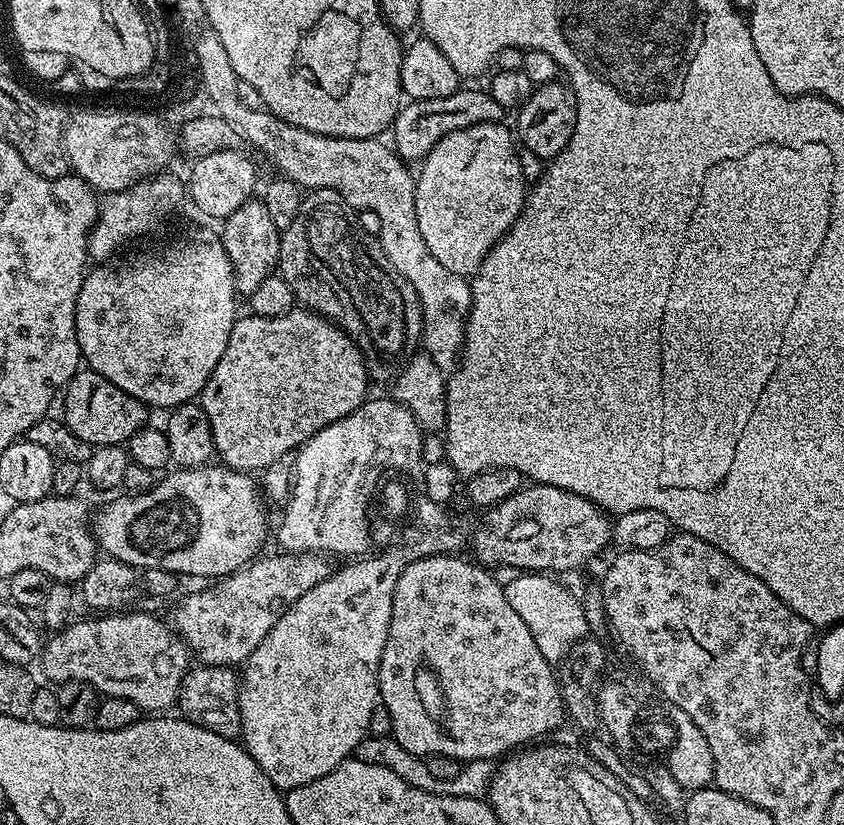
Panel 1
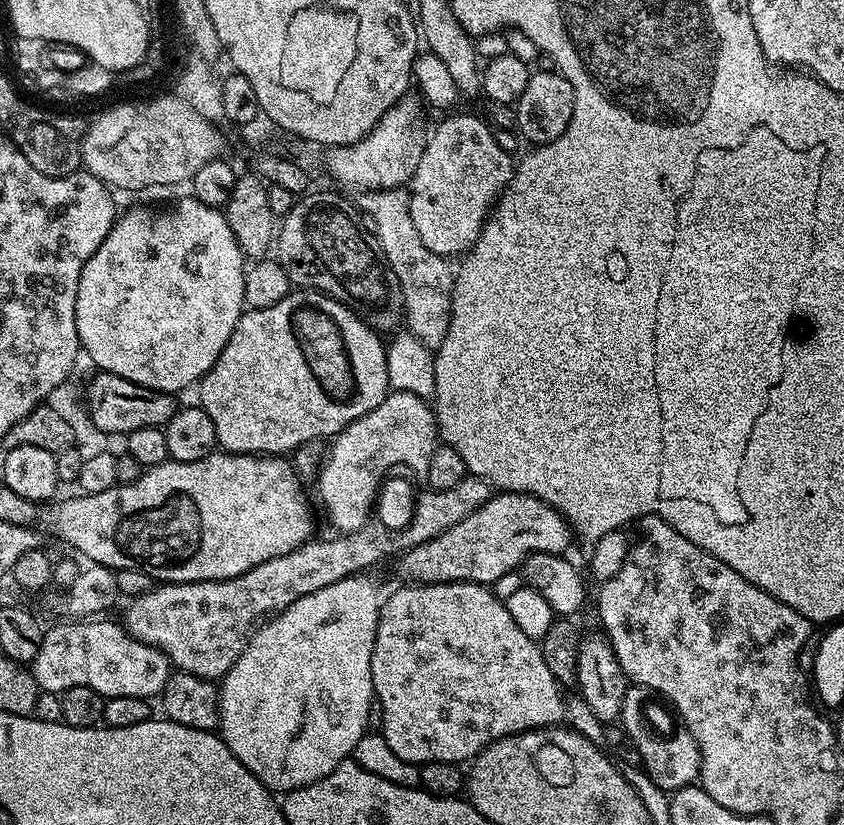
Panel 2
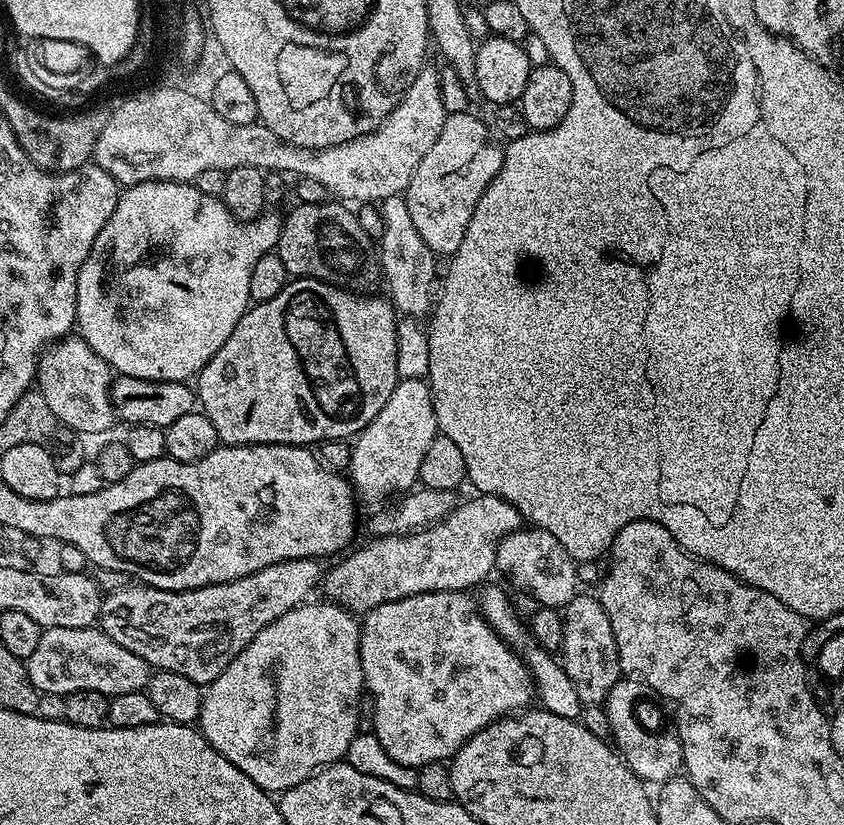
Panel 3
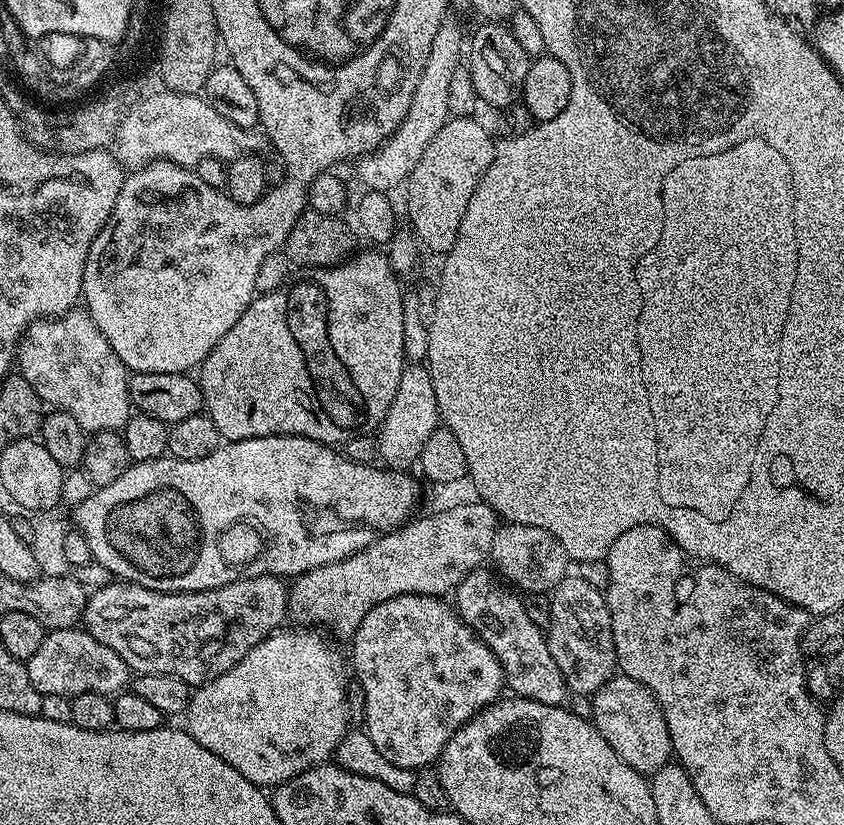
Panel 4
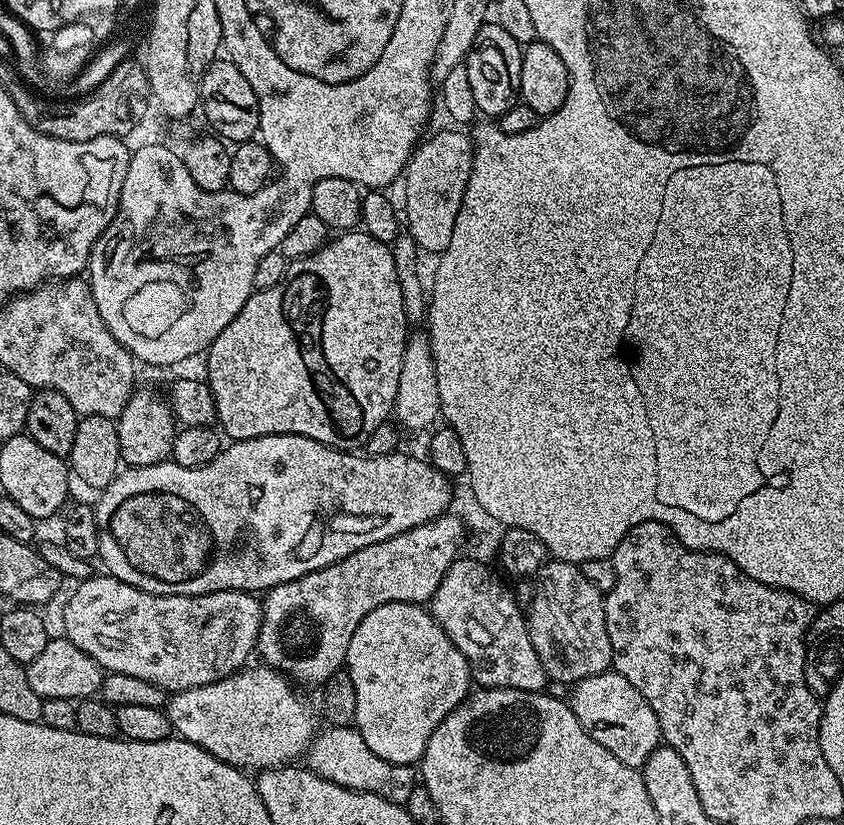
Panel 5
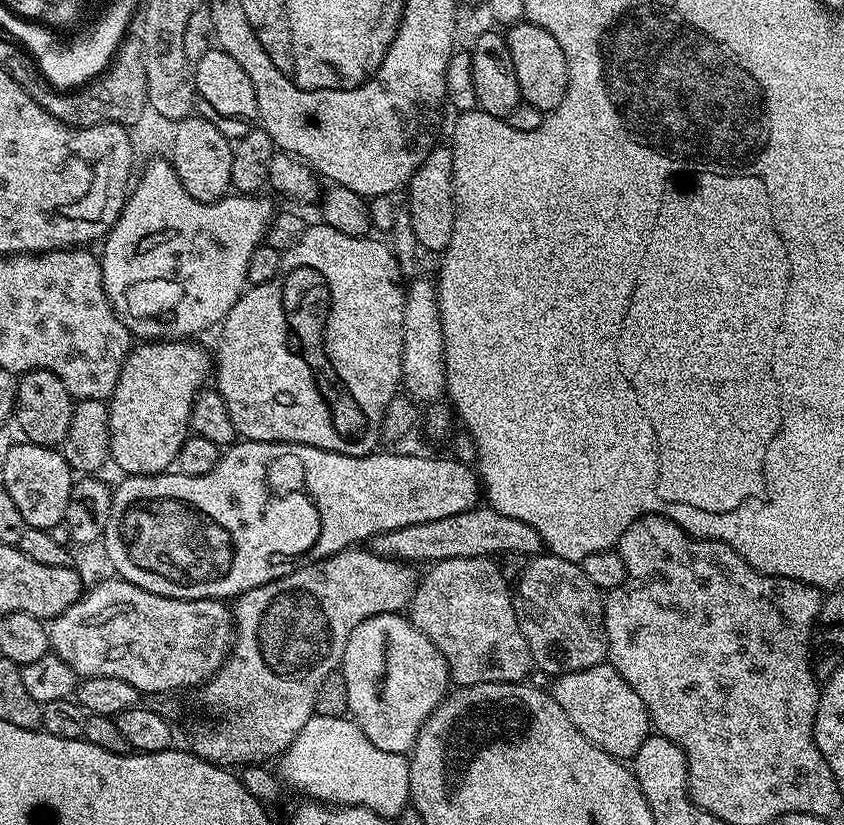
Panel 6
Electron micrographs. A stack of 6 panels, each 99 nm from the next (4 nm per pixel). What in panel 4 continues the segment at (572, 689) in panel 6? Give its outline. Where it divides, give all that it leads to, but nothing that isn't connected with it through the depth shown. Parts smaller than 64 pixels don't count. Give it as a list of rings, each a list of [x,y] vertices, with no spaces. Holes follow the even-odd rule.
[[[617,674],[592,693],[590,703],[592,727],[598,734],[602,734],[602,738],[606,738],[606,742],[610,742],[614,754],[618,754],[622,762],[626,762],[634,770],[651,774],[673,759],[672,739],[666,718],[659,702],[646,686],[642,686],[634,678]]]

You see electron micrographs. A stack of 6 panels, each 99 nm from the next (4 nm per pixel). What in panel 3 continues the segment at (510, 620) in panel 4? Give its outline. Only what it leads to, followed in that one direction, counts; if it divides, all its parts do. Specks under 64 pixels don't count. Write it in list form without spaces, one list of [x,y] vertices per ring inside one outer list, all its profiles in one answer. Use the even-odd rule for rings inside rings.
[[[489,583],[483,589],[485,592],[478,596],[478,607],[481,614],[490,627],[502,637],[504,643],[516,651],[522,657],[524,663],[528,665],[528,670],[532,673],[534,681],[535,695],[538,700],[544,703],[541,705],[547,712],[558,714],[562,718],[577,719],[581,715],[579,712],[582,711],[582,705],[578,698],[578,690],[574,690],[574,682],[570,682],[566,670],[558,663],[557,657],[537,644],[536,639],[532,637],[529,625],[525,621],[524,624],[520,621],[520,616],[516,613],[511,598],[498,585],[491,584]]]

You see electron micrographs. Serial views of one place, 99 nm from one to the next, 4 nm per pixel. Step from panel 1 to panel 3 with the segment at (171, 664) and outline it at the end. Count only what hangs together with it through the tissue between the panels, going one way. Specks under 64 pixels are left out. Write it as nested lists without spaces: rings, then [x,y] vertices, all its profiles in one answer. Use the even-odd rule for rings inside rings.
[[[99,627],[66,630],[65,628],[43,629],[34,654],[26,662],[30,682],[37,692],[68,696],[78,690],[94,690],[103,696],[114,697],[127,692],[141,691],[147,685],[150,666],[138,654],[118,646],[114,638],[107,636]]]

